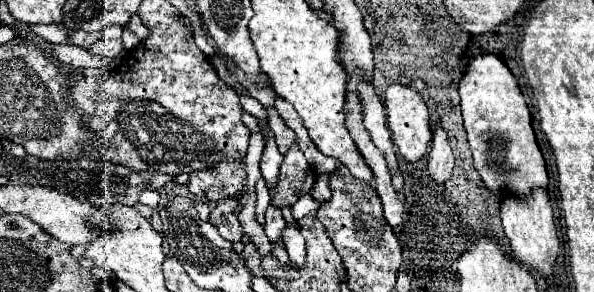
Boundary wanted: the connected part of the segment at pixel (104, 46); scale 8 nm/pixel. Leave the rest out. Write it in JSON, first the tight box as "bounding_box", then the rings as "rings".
{"bounding_box":[89,38,125,56],"rings":[[[101,38],[101,40],[97,40],[91,48],[89,48],[89,52],[93,52],[95,56],[119,56],[121,52],[125,50],[125,46],[123,46],[123,40],[119,38],[119,40],[107,40],[107,38]]]}

